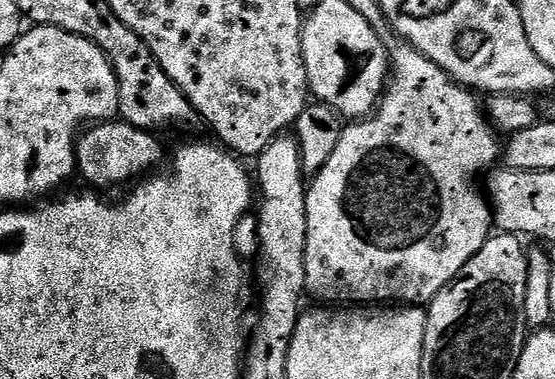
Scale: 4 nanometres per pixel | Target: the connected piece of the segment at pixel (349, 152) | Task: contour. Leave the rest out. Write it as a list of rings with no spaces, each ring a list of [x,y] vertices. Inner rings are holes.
[[[401,41],[391,42],[388,47],[390,66],[392,68],[386,89],[382,93],[378,106],[372,115],[365,119],[351,122],[343,126],[340,145],[336,145],[332,157],[328,157],[328,165],[320,169],[317,175],[309,180],[306,193],[306,208],[308,209],[308,237],[304,253],[304,277],[306,291],[314,294],[322,305],[426,305],[435,299],[440,292],[468,265],[476,253],[486,244],[492,234],[492,208],[487,196],[478,192],[478,174],[489,172],[500,159],[499,132],[495,131],[479,96],[471,88],[456,83],[452,76],[440,65],[428,61],[424,53],[416,50],[411,43]]]

